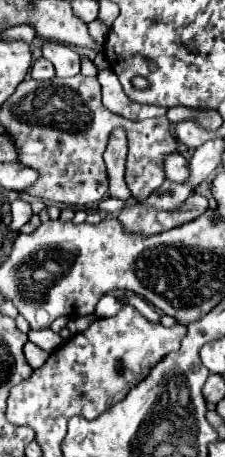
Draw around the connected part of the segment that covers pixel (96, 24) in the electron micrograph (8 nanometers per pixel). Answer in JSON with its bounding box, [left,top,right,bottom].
[88,19,108,51]

